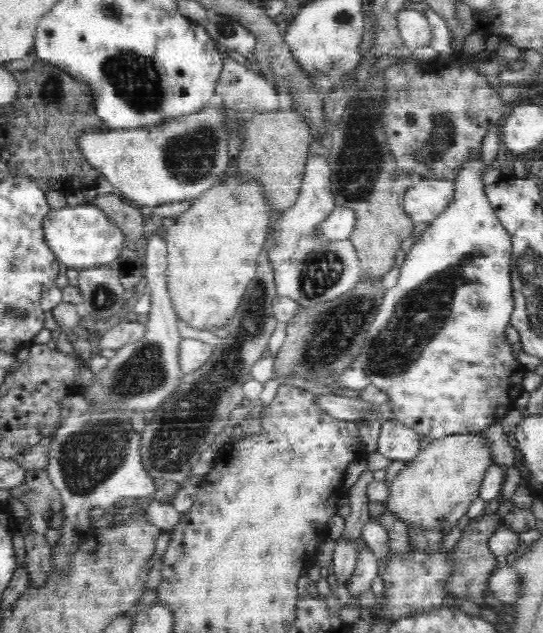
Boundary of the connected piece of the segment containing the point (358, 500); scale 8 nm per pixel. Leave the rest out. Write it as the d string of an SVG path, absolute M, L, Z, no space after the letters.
M366 470L358 477L358 481L349 489L351 512L346 517L346 525L340 538L360 540L364 524L370 519L369 503L366 495L368 484L374 480L374 472Z

